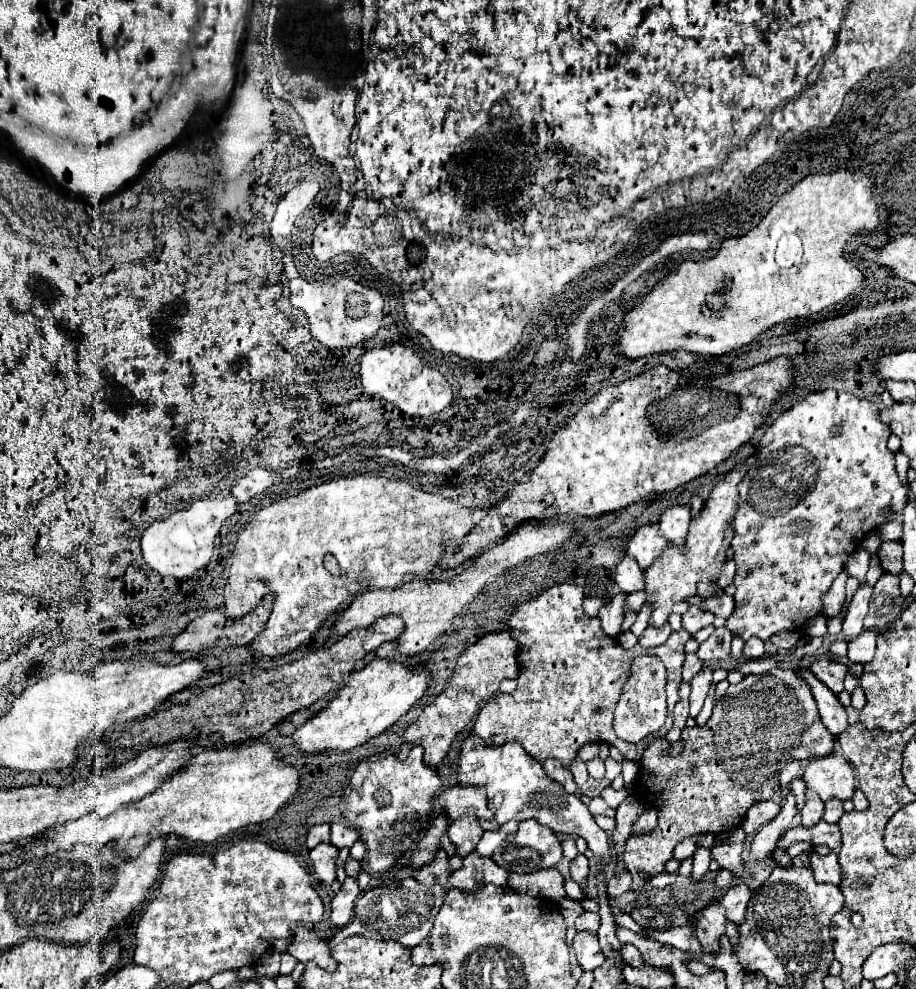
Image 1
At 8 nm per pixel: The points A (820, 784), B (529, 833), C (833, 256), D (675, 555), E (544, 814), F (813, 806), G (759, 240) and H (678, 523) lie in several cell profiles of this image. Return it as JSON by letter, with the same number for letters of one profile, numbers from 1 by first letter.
{"A":1,"B":2,"C":3,"D":4,"E":5,"F":6,"G":3,"H":7}

